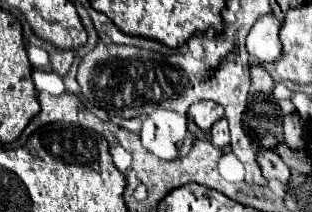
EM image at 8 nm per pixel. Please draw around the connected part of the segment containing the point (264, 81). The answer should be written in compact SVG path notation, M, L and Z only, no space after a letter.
M251 65L249 73L251 73L251 85L253 85L258 92L271 94L275 81L273 81L273 77L269 75L269 71L267 71L263 65Z

